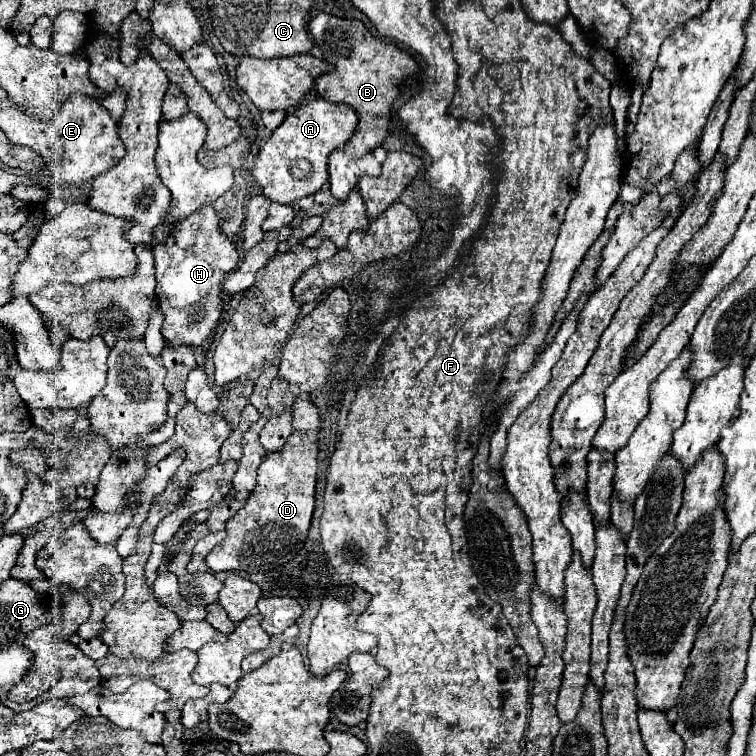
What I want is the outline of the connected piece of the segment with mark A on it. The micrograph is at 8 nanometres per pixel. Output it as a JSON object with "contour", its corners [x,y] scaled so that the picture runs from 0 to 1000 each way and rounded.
{"contour":[[[417,130],[393,148],[382,151],[366,172],[361,172],[353,190],[343,198],[337,209],[335,235],[348,249],[348,257],[361,267],[388,270],[401,259],[417,257],[435,235],[433,206],[451,190],[456,190],[472,169],[472,151],[459,138],[433,135],[430,130]]]}

